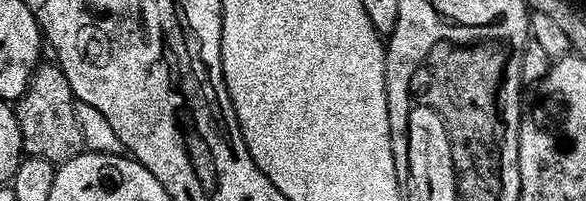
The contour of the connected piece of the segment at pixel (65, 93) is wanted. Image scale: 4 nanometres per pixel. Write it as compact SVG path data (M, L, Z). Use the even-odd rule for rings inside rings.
M43 62L30 79L26 92L16 100L16 114L20 125L22 150L26 155L44 157L52 164L67 163L72 157L81 155L84 148L80 121L76 121L76 100L57 62Z

